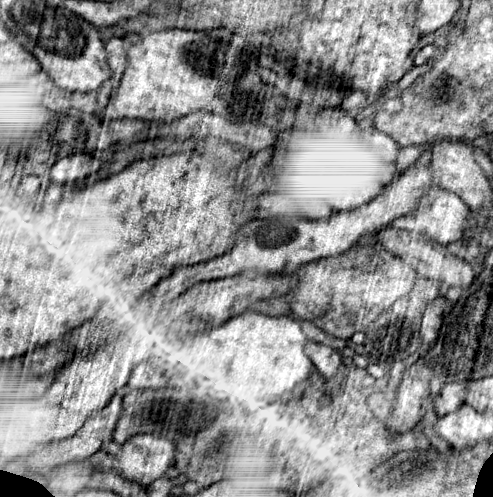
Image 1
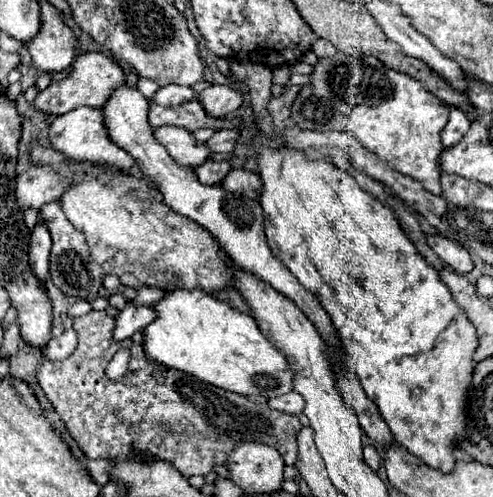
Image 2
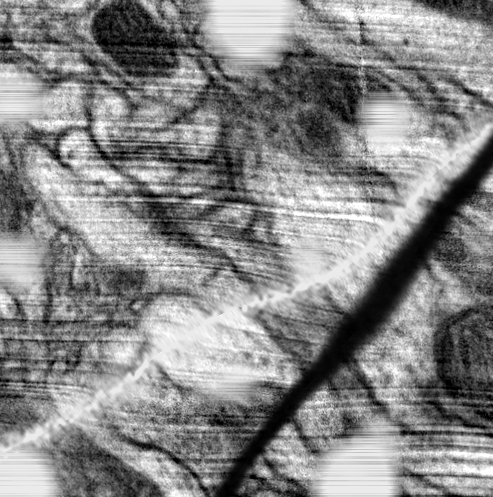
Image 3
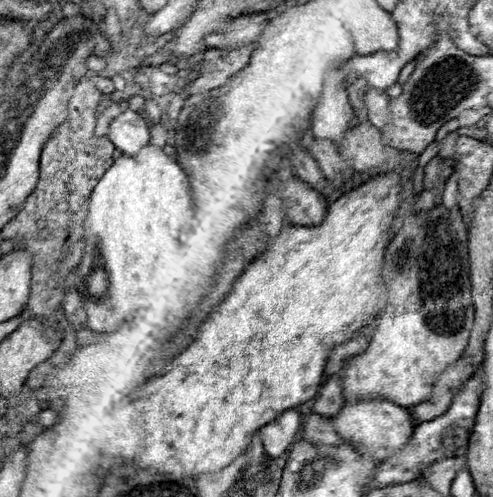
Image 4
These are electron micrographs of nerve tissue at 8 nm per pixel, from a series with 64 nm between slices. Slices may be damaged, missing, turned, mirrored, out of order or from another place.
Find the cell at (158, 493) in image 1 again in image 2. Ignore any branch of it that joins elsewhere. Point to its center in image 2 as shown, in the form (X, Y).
(227, 492)

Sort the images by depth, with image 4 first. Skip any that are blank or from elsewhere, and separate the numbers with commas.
4, 3, 2, 1

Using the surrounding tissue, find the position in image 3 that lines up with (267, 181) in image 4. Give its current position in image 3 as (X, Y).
(194, 240)

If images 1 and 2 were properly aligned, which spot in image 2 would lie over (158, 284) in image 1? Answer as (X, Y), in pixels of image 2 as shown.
(330, 320)

